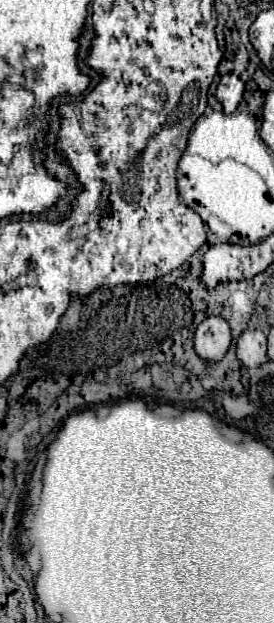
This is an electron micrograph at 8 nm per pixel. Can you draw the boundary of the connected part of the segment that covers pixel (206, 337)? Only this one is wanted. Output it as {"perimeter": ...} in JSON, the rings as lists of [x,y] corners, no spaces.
{"perimeter":[[[222,317],[204,319],[194,333],[194,351],[204,361],[220,361],[232,341],[228,323]]]}

